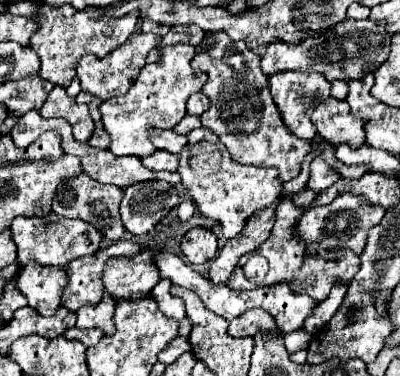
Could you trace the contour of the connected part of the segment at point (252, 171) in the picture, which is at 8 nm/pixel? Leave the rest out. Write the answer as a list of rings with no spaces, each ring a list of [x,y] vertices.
[[[205,127],[187,133],[187,145],[179,153],[179,169],[183,187],[189,191],[199,211],[221,223],[223,235],[227,239],[235,237],[243,229],[243,221],[259,209],[273,205],[279,199],[281,181],[277,179],[277,169],[261,169],[255,165],[237,163],[221,139]]]

